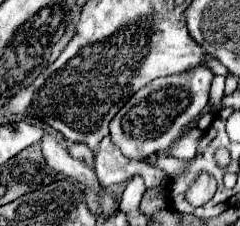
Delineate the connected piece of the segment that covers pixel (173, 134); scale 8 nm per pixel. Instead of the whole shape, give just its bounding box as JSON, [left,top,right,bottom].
[111,66,213,160]

